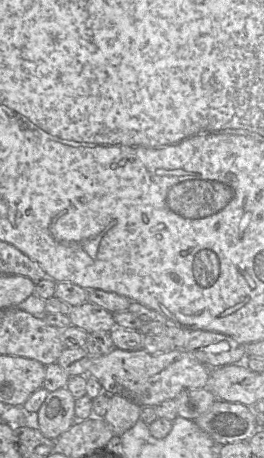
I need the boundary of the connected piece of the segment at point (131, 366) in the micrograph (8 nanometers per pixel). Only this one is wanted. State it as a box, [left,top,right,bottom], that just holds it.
[83,349,210,407]

